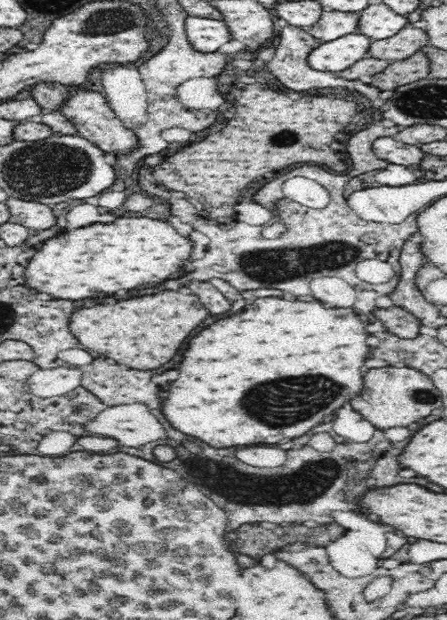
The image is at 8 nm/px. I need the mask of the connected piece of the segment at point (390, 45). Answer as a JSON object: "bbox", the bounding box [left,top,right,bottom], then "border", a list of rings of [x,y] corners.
{"bbox":[367,25,429,62],"border":[[[409,25],[390,38],[372,41],[367,55],[389,62],[401,61],[422,51],[422,48],[428,44],[429,36],[425,29]]]}

